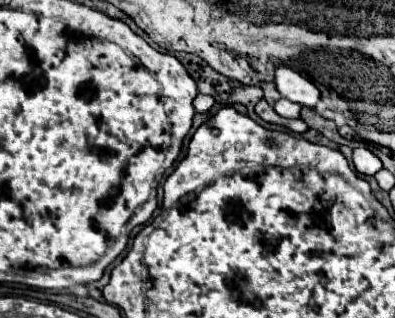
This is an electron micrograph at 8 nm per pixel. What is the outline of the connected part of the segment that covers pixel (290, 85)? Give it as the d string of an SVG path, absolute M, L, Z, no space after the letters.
M276 62L274 70L276 70L276 78L274 78L276 88L284 98L308 108L316 108L320 92L308 78L304 78L300 72L290 68L286 62Z

